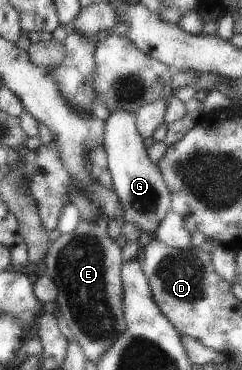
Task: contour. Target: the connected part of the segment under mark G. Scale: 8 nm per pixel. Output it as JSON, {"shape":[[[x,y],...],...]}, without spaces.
{"shape":[[[110,111],[104,121],[103,143],[107,152],[107,169],[112,177],[112,189],[123,205],[126,222],[136,223],[142,231],[154,232],[172,209],[171,192],[165,183],[159,166],[149,160],[147,147],[139,135],[136,115],[130,111]]]}

